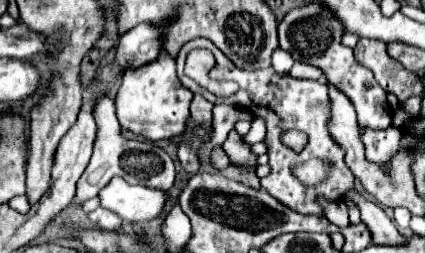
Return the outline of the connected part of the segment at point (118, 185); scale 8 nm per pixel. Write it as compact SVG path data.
M112 178L106 188L100 190L102 206L116 212L126 222L148 222L162 214L168 192L152 190L148 186L132 186L124 178Z

